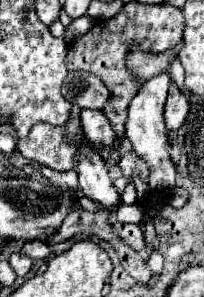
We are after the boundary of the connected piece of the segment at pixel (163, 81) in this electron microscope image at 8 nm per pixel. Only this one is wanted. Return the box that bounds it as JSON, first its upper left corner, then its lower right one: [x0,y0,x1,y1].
[127,73,175,189]

